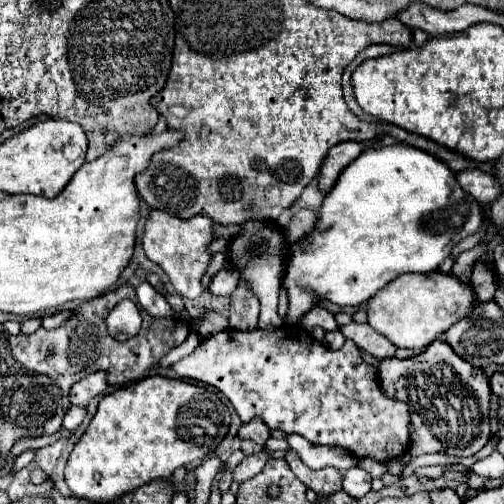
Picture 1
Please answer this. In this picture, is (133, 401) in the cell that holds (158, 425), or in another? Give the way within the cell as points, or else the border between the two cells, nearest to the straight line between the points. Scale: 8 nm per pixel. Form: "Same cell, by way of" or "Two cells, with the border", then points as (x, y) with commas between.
Same cell, by way of (148, 411)

